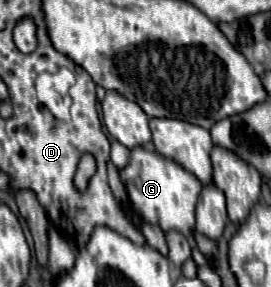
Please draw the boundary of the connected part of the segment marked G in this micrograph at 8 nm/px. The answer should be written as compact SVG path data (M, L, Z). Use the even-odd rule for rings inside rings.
M135 147L131 151L129 165L121 169L121 181L125 183L129 199L145 221L157 223L163 231L177 229L183 235L191 235L195 227L195 203L199 191L203 189L201 181L193 173L183 169L179 163L159 155L157 151Z

